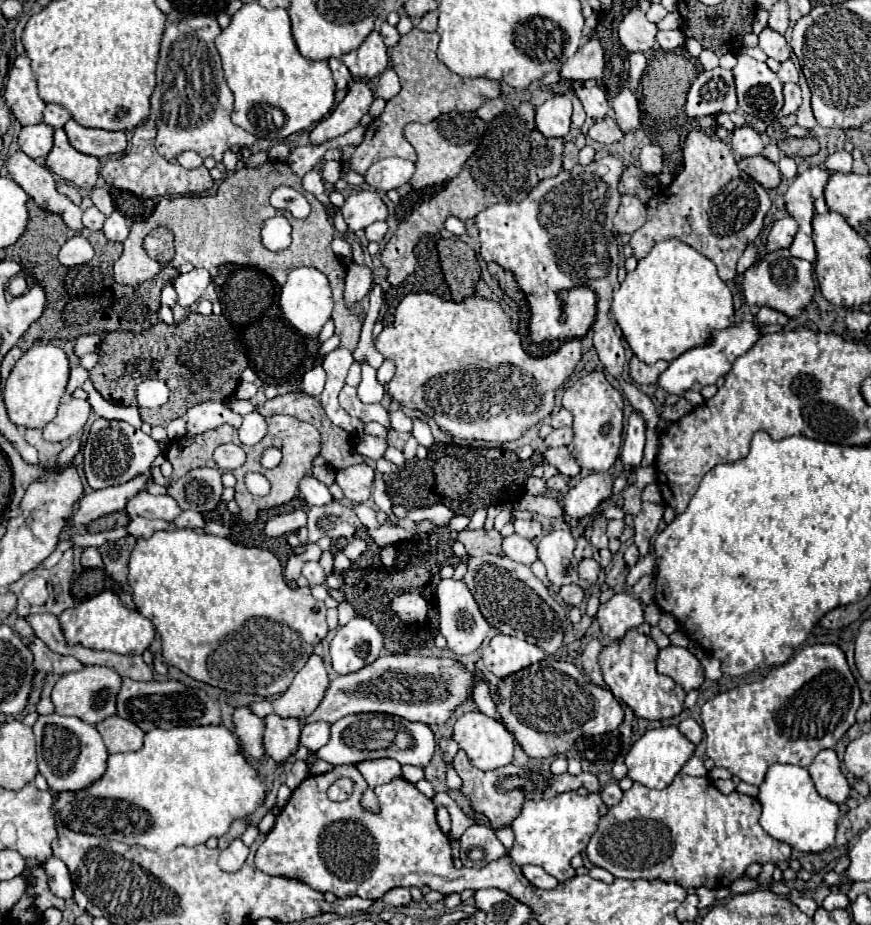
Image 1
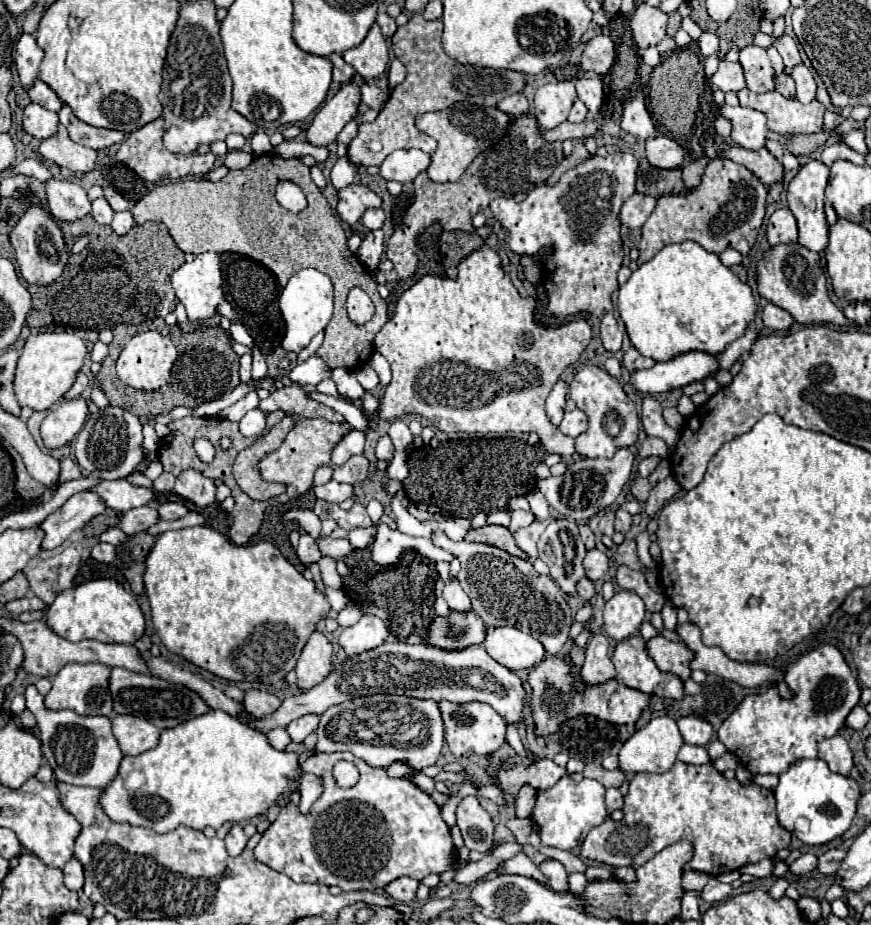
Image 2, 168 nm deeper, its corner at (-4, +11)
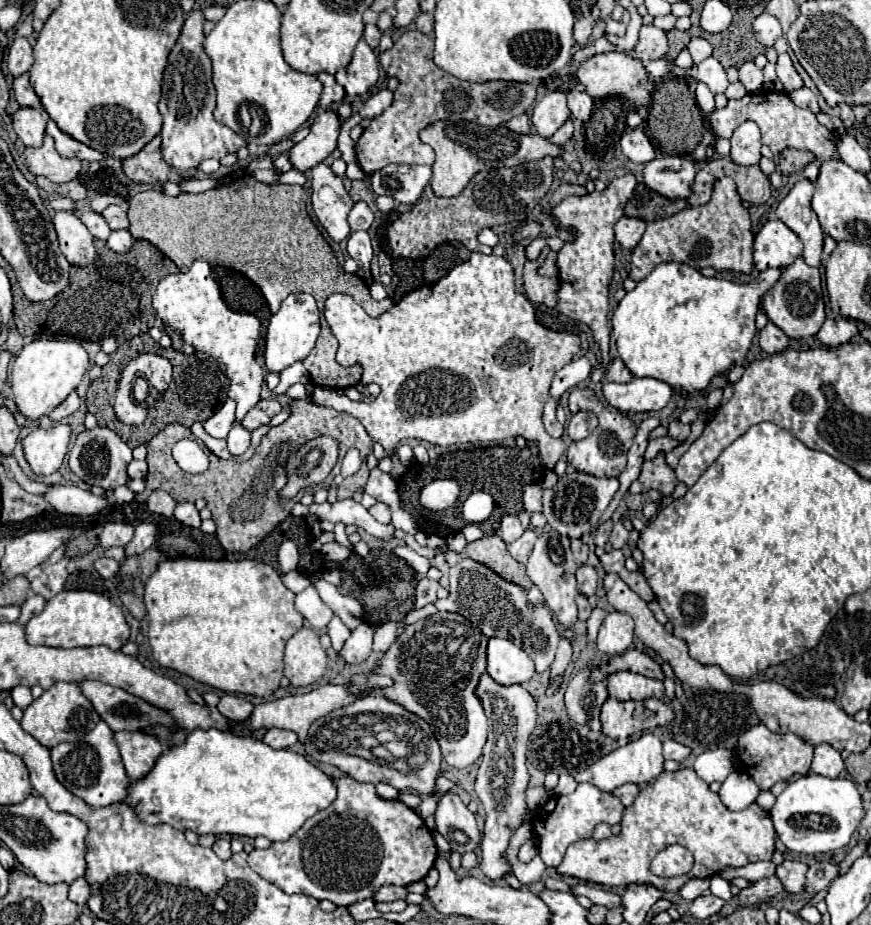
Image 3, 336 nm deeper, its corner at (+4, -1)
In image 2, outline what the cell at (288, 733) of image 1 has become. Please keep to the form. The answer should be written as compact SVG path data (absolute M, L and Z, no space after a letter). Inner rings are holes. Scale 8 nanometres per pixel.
M245 690L245 698L243 698L243 706L249 714L253 714L255 718L263 718L267 714L273 714L279 706L281 700L269 692L263 690Z

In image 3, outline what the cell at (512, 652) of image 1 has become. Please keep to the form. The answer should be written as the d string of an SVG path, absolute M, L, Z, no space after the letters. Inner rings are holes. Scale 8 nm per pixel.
M491 638L487 646L487 674L503 686L525 684L535 674L535 664L523 648L513 642Z

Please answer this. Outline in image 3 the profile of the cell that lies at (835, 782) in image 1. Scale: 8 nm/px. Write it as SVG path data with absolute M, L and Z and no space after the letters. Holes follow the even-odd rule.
M819 744L819 746L815 746L811 770L815 774L827 776L827 778L839 778L841 772L845 770L845 762L843 762L839 750L835 750L829 744Z

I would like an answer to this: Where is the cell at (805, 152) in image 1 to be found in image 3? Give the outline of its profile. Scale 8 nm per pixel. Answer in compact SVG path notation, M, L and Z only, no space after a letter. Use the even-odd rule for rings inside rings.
M787 148L781 152L779 156L779 170L783 174L793 174L793 172L801 172L809 162L813 162L815 156L807 150L795 150L795 148Z

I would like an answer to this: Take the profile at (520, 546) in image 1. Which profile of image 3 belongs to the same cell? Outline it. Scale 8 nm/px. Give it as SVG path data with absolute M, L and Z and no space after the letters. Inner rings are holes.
M529 528L529 530L525 530L525 534L523 534L519 540L511 542L507 548L509 548L511 556L513 556L517 562L527 564L527 558L529 558L529 552L531 552L535 540L537 540L537 534Z

